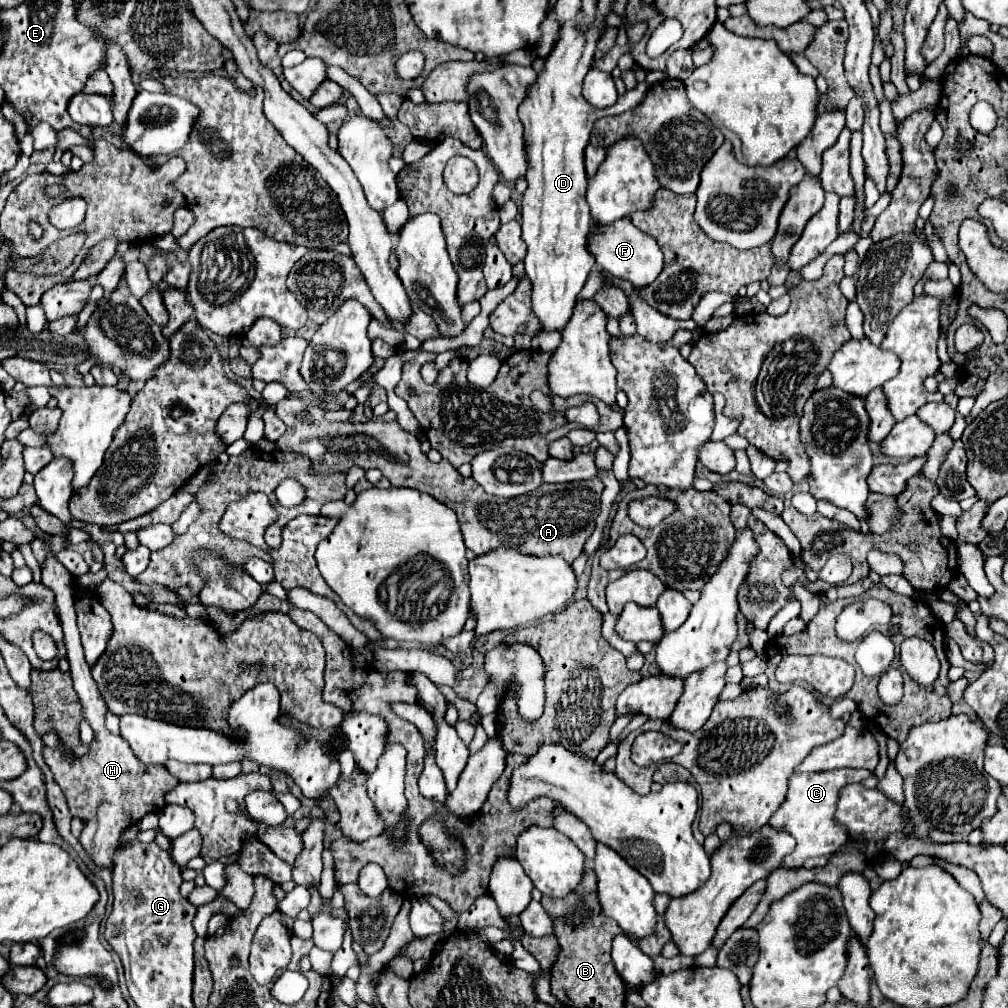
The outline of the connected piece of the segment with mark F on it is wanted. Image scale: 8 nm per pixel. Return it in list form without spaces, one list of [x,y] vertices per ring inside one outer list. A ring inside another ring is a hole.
[[[620,219],[608,227],[594,225],[594,235],[590,237],[588,247],[590,247],[590,253],[594,255],[596,263],[600,265],[600,269],[632,283],[636,289],[642,289],[648,283],[656,281],[662,271],[662,265],[664,265],[664,255],[662,255],[658,243],[650,235],[646,235],[638,227],[634,227],[630,219]]]

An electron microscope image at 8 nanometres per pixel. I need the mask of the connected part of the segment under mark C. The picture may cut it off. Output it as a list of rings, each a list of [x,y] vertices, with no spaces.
[[[834,769],[826,773],[794,773],[788,783],[786,801],[772,815],[770,825],[788,831],[796,839],[796,849],[784,859],[786,867],[802,867],[808,857],[830,857],[846,843],[846,829],[834,821],[838,793],[862,779],[870,777],[868,769]]]

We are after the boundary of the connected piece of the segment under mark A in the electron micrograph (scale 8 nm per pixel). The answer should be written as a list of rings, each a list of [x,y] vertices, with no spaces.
[[[286,397],[286,399],[282,399],[278,405],[276,405],[276,415],[288,425],[288,427],[292,427],[292,451],[294,453],[302,453],[302,455],[308,455],[308,457],[312,457],[314,461],[316,461],[316,467],[318,467],[318,471],[322,471],[322,473],[332,473],[332,471],[348,471],[348,467],[352,467],[352,463],[356,463],[358,467],[362,467],[362,469],[370,469],[370,467],[376,467],[376,469],[380,469],[382,471],[382,475],[394,485],[394,487],[410,487],[410,489],[418,489],[418,491],[422,491],[422,493],[428,493],[428,495],[432,495],[434,499],[438,499],[440,503],[444,503],[444,505],[450,505],[452,509],[454,509],[454,513],[458,515],[458,521],[460,521],[460,527],[462,527],[462,535],[464,535],[464,543],[466,543],[466,547],[468,549],[472,549],[474,551],[474,555],[482,555],[482,553],[488,553],[488,551],[492,551],[492,549],[496,549],[496,547],[506,547],[506,545],[512,545],[512,547],[516,547],[516,549],[522,549],[522,553],[532,553],[532,555],[544,555],[544,553],[558,553],[558,555],[562,555],[568,563],[572,563],[580,553],[582,553],[582,549],[584,549],[584,543],[588,541],[588,537],[592,535],[592,531],[594,531],[594,519],[596,519],[596,515],[600,513],[600,495],[602,495],[602,489],[604,489],[604,485],[602,485],[602,481],[598,479],[598,477],[592,477],[592,479],[588,479],[588,481],[574,481],[574,483],[564,483],[564,485],[550,485],[550,483],[544,483],[542,485],[542,489],[538,489],[536,493],[542,493],[542,499],[540,497],[536,497],[536,499],[532,499],[532,495],[520,495],[520,497],[514,497],[514,499],[502,499],[502,497],[492,497],[492,495],[486,495],[484,493],[484,489],[474,481],[474,479],[464,479],[456,469],[454,469],[454,465],[450,465],[450,461],[446,461],[446,459],[442,459],[440,463],[432,463],[422,451],[420,451],[420,441],[418,441],[418,437],[414,437],[412,433],[408,433],[408,431],[404,431],[396,421],[394,423],[384,423],[384,421],[368,421],[368,423],[336,423],[336,421],[332,421],[332,423],[328,423],[328,421],[324,421],[322,419],[322,415],[324,415],[324,409],[322,407],[318,407],[318,405],[310,405],[310,403],[304,403],[302,399],[296,399],[296,397]]]

